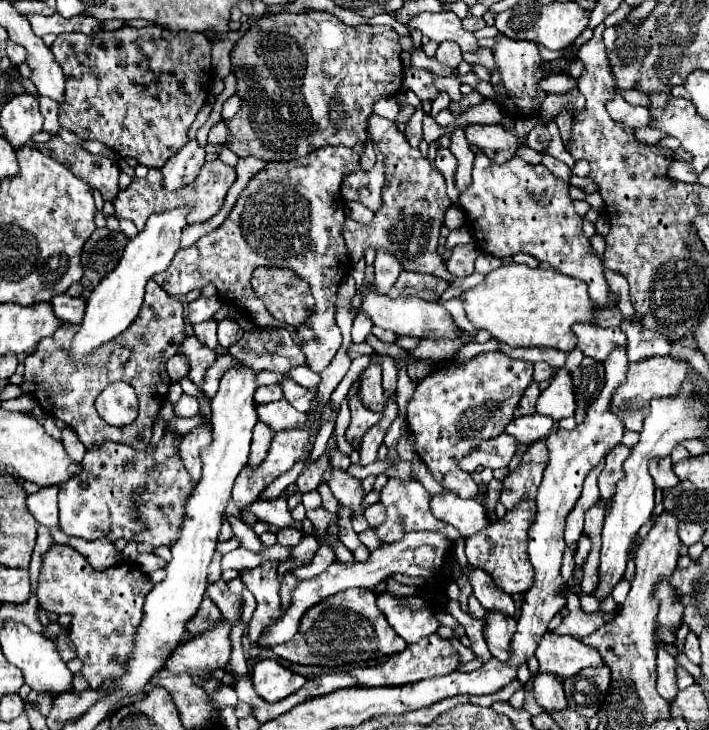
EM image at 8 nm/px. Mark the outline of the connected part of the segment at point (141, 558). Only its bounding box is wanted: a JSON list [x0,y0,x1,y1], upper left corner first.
[136,553,164,573]

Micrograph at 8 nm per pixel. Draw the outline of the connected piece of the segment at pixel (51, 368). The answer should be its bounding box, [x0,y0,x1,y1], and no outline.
[22,279,184,451]

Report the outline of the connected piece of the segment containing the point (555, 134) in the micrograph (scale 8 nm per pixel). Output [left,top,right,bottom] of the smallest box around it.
[546,118,576,169]

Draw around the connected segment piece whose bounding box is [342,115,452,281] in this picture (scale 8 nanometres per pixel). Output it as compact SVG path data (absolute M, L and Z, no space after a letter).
M370 115L368 135L384 155L386 183L382 187L382 207L376 211L372 223L364 225L354 219L346 219L342 225L342 235L346 239L352 261L360 261L370 247L374 251L386 249L402 263L404 271L430 273L440 279L452 281L452 275L448 275L448 269L436 251L444 215L452 205L450 197L446 195L446 181L442 173L436 169L434 161L424 157L420 149L408 143L406 135L398 131L394 121Z

